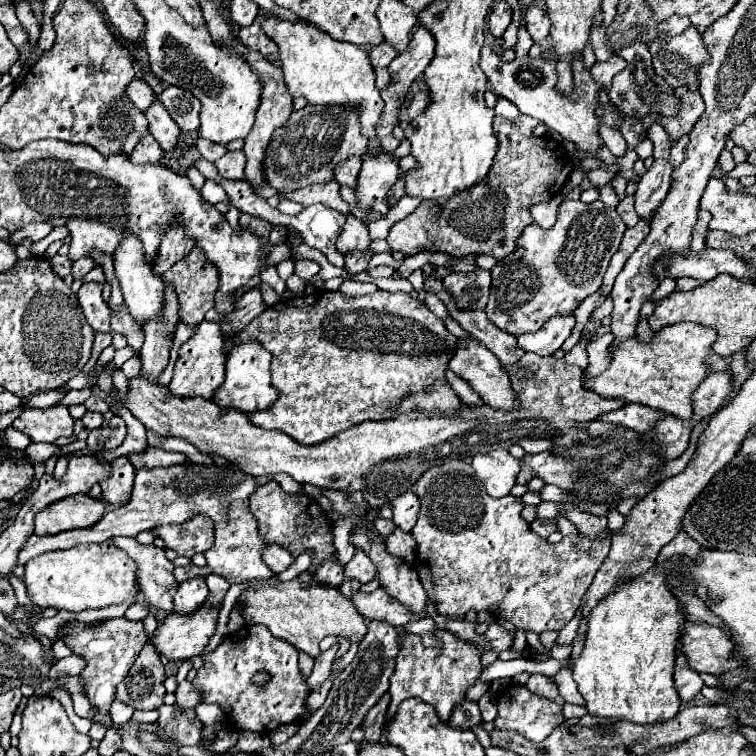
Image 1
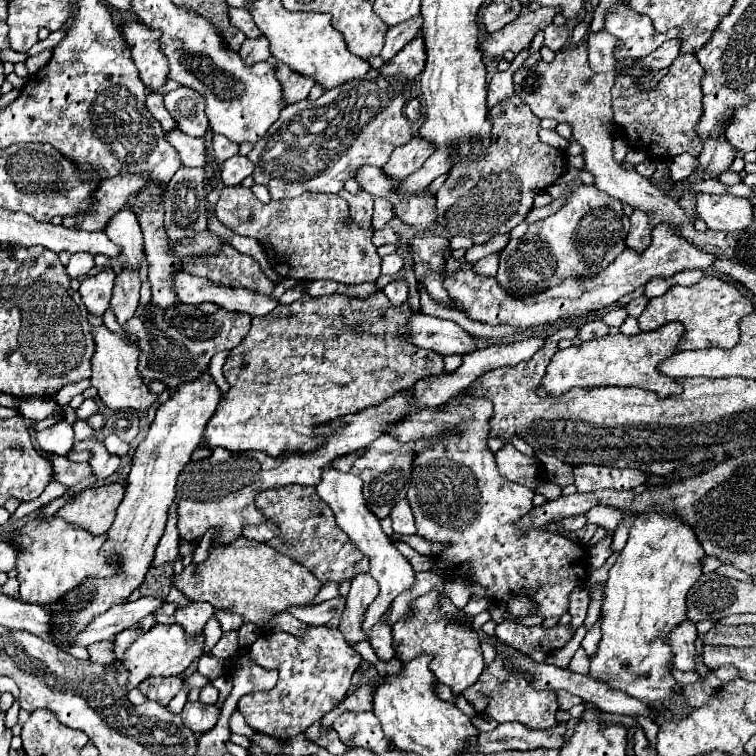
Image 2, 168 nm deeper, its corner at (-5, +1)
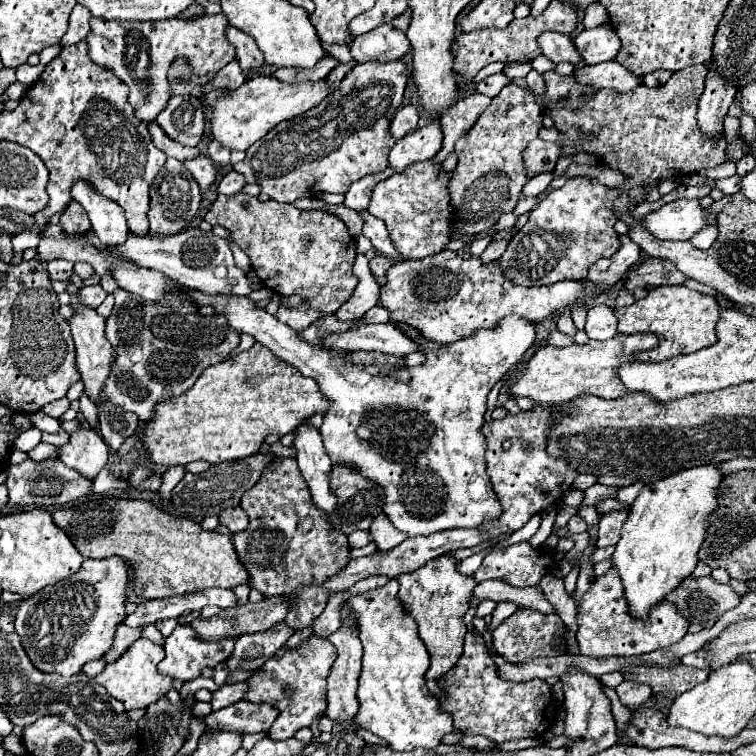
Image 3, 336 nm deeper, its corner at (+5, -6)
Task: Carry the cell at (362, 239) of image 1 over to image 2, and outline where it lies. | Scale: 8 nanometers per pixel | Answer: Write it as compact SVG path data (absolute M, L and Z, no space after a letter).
M342 190L340 196L348 202L348 210L350 210L350 216L346 220L346 226L348 224L356 224L358 228L370 228L374 198L368 192L364 192L364 190L360 190L356 196L352 196L346 190Z

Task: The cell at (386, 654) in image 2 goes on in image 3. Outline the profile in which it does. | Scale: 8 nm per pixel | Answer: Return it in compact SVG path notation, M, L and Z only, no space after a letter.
M390 579L384 587L348 597L340 609L340 621L346 621L352 613L364 649L356 725L386 739L394 751L438 747L440 739L454 731L452 717L450 713L440 711L436 697L432 697L426 687L424 675L430 667L430 655L418 637L416 621L406 613L398 599L398 581Z

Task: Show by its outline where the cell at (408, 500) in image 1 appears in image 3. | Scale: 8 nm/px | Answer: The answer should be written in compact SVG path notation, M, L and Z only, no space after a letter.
M382 513L372 521L370 535L372 535L372 541L378 545L380 551L394 549L396 545L400 545L406 539L406 535L402 531L398 531Z

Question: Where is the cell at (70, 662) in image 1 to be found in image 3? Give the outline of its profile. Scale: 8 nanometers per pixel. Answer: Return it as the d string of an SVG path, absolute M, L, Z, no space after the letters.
M120 625L118 631L116 631L116 639L114 639L114 645L112 649L108 651L108 655L104 657L106 663L112 663L112 661L118 661L118 657L122 655L124 649L128 649L138 637L140 637L142 629L128 629L126 625Z

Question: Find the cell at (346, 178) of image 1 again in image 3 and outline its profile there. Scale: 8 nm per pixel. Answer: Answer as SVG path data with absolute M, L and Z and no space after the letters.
M428 159L408 167L404 173L396 173L390 179L380 181L372 191L368 211L386 223L392 245L404 259L422 259L442 251L448 245L454 233L454 209L448 195L450 177L452 173L446 173L442 163Z

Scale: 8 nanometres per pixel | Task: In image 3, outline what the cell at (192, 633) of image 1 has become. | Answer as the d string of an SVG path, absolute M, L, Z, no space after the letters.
M138 639L116 663L106 665L106 669L96 675L94 679L98 681L98 685L102 685L108 695L112 695L114 699L124 703L124 709L146 709L148 705L152 705L156 699L160 699L170 687L172 687L172 679L164 677L158 673L158 663L164 659L164 649L148 639Z

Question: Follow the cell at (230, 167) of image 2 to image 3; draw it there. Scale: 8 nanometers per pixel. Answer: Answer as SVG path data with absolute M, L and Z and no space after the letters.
M230 171L218 183L218 193L222 193L222 195L236 195L236 193L242 191L244 185L246 185L244 177L240 173L236 173L236 171Z

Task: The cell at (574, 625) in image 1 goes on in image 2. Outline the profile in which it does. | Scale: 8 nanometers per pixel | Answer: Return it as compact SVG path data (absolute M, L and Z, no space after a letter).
M602 538L596 546L590 548L590 566L592 566L592 568L604 566L604 562L608 560L608 556L612 554L610 544L612 544L612 538Z

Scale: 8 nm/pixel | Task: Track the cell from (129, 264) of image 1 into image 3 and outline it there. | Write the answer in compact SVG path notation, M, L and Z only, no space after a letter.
M78 179L72 185L70 193L72 193L72 199L84 207L92 223L92 231L98 235L100 241L124 243L128 239L130 235L128 223L126 223L124 211L120 209L120 205L116 205L116 201L96 193L96 189L82 179Z

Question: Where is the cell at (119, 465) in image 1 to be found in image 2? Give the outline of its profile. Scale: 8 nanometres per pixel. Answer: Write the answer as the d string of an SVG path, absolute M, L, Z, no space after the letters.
M84 440L84 442L76 442L72 447L74 450L90 450L92 452L92 460L90 466L94 470L95 477L102 481L112 474L116 474L122 468L122 460L118 456L108 454L108 450L104 448L102 440Z

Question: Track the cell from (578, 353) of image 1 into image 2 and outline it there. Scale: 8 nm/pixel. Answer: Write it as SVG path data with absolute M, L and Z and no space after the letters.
M590 320L578 330L578 338L580 338L580 342L586 342L586 340L592 340L592 338L608 334L608 330L610 328L602 320Z

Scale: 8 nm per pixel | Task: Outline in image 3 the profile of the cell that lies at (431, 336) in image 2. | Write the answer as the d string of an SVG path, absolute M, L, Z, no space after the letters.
M392 323L358 325L344 333L332 333L322 341L328 349L340 351L380 351L388 355L408 355L418 351L418 345L400 333Z

